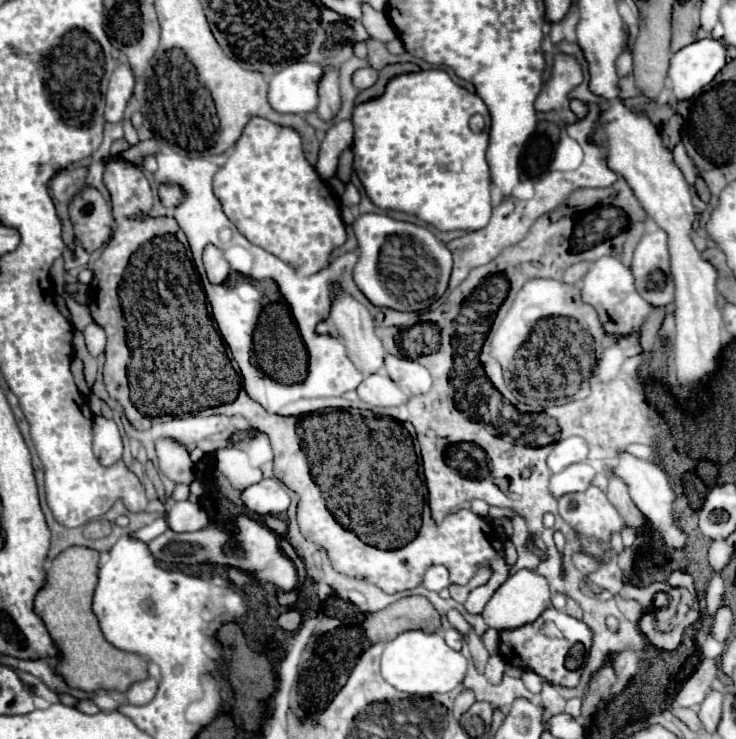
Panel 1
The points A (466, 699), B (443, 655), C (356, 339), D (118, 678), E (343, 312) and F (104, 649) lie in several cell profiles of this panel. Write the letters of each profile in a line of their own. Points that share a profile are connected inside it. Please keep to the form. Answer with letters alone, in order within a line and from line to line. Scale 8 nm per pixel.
A
B
C E
D F

